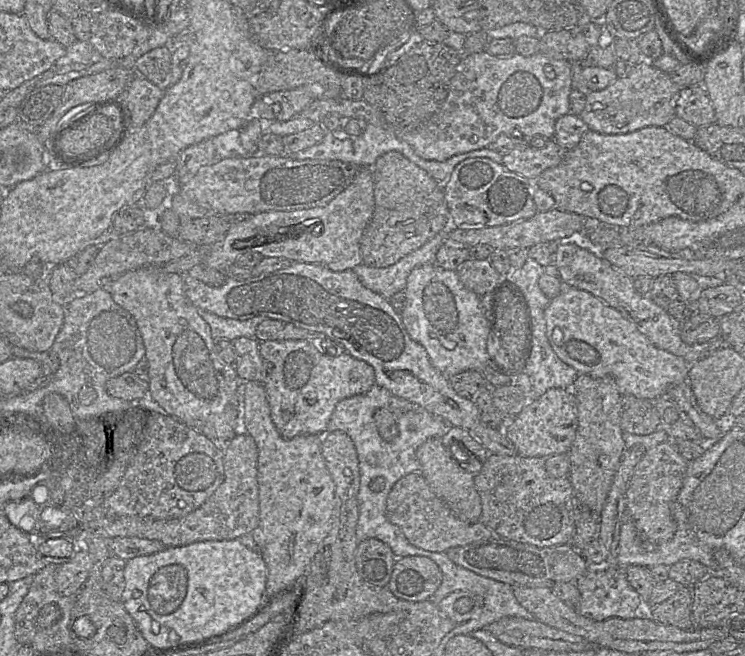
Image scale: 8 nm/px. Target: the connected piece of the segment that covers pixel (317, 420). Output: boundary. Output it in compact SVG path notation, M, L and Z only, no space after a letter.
M271 340L259 342L259 352L266 364L266 379L262 383L267 394L271 418L284 439L298 435L324 435L338 402L369 391L375 384L374 368L347 352L331 356L319 351L309 340Z

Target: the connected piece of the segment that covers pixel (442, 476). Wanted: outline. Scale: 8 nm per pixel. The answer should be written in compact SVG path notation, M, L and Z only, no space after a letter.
M430 438L416 450L417 459L421 465L421 474L433 492L445 502L453 514L467 523L479 521L482 505L475 488L473 474L465 471L453 458L450 447L445 447L439 438Z

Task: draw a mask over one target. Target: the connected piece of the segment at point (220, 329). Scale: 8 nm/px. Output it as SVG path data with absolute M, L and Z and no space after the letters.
M198 310L211 329L214 340L234 341L237 338L254 338L257 326L268 317L256 316L248 320L237 320L218 316L214 313Z

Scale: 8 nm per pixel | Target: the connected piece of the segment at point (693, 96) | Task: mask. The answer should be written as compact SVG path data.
M702 85L680 88L675 115L697 128L716 122L713 105Z

